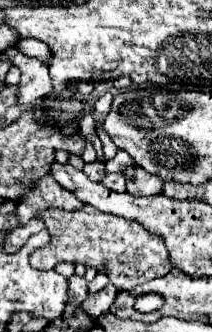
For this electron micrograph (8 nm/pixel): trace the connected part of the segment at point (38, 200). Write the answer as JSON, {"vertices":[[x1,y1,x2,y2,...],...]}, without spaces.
{"vertices":[[51,175,43,177,43,181,35,181,29,193,23,193,17,203,19,225,25,225,33,215,39,215,47,209,61,207,61,209,79,209,83,203,67,189,63,189]]}

